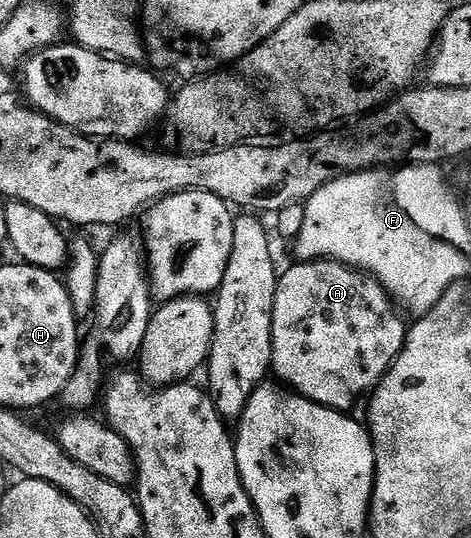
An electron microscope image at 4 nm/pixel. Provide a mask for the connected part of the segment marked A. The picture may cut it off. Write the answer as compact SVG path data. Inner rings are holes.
M336 259L295 261L287 272L280 274L273 301L271 370L274 378L309 401L334 411L354 412L355 402L362 395L370 396L401 353L409 326L403 318L404 312L395 300L366 271L346 267Z

